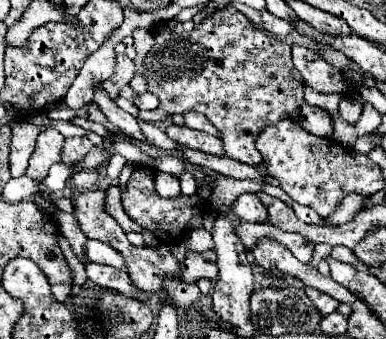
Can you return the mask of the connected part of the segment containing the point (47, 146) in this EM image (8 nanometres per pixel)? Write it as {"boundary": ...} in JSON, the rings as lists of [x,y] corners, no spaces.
{"boundary":[[[41,133],[37,139],[37,147],[29,159],[29,169],[27,169],[27,177],[41,183],[47,173],[49,167],[53,163],[61,161],[61,151],[63,151],[63,141],[65,137],[61,133]]]}

